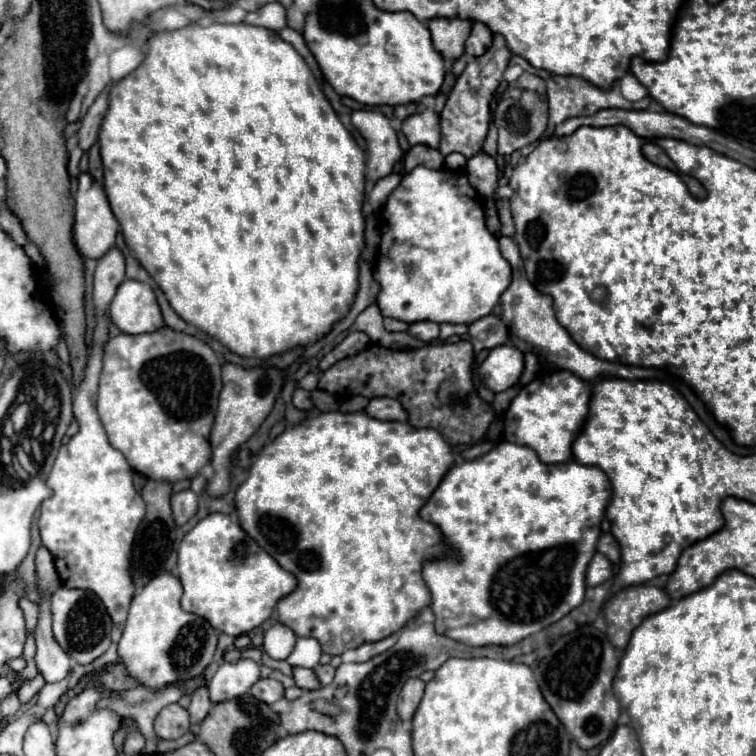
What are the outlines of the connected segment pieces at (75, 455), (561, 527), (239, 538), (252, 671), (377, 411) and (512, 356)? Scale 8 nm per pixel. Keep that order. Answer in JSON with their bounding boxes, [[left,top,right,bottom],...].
[[38,248,144,626],[420,442,610,646],[178,514,298,636],[208,660,260,704],[366,398,408,420],[480,344,524,392]]

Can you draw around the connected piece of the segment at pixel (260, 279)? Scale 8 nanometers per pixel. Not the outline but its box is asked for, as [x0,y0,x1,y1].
[98,24,366,360]

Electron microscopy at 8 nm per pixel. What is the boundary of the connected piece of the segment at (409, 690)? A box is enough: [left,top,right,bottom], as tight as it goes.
[398,678,424,720]

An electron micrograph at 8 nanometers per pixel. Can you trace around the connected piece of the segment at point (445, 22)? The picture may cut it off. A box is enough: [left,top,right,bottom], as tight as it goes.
[428,18,472,60]

